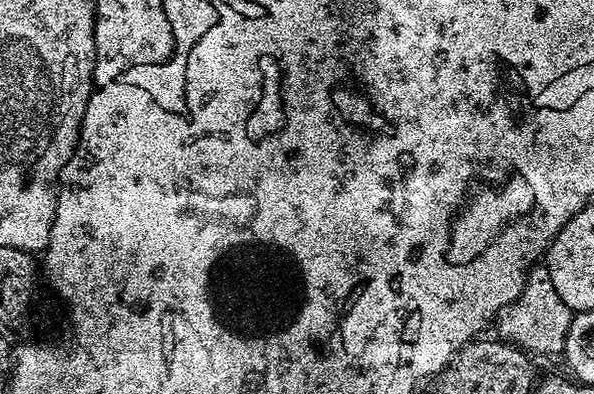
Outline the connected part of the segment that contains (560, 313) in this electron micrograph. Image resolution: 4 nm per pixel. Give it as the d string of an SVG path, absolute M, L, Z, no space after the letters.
M538 263L529 270L523 291L506 309L501 310L495 318L495 329L510 345L524 349L530 355L536 353L564 354L567 343L567 331L571 327L575 313L559 299L555 283L551 283L548 264Z

